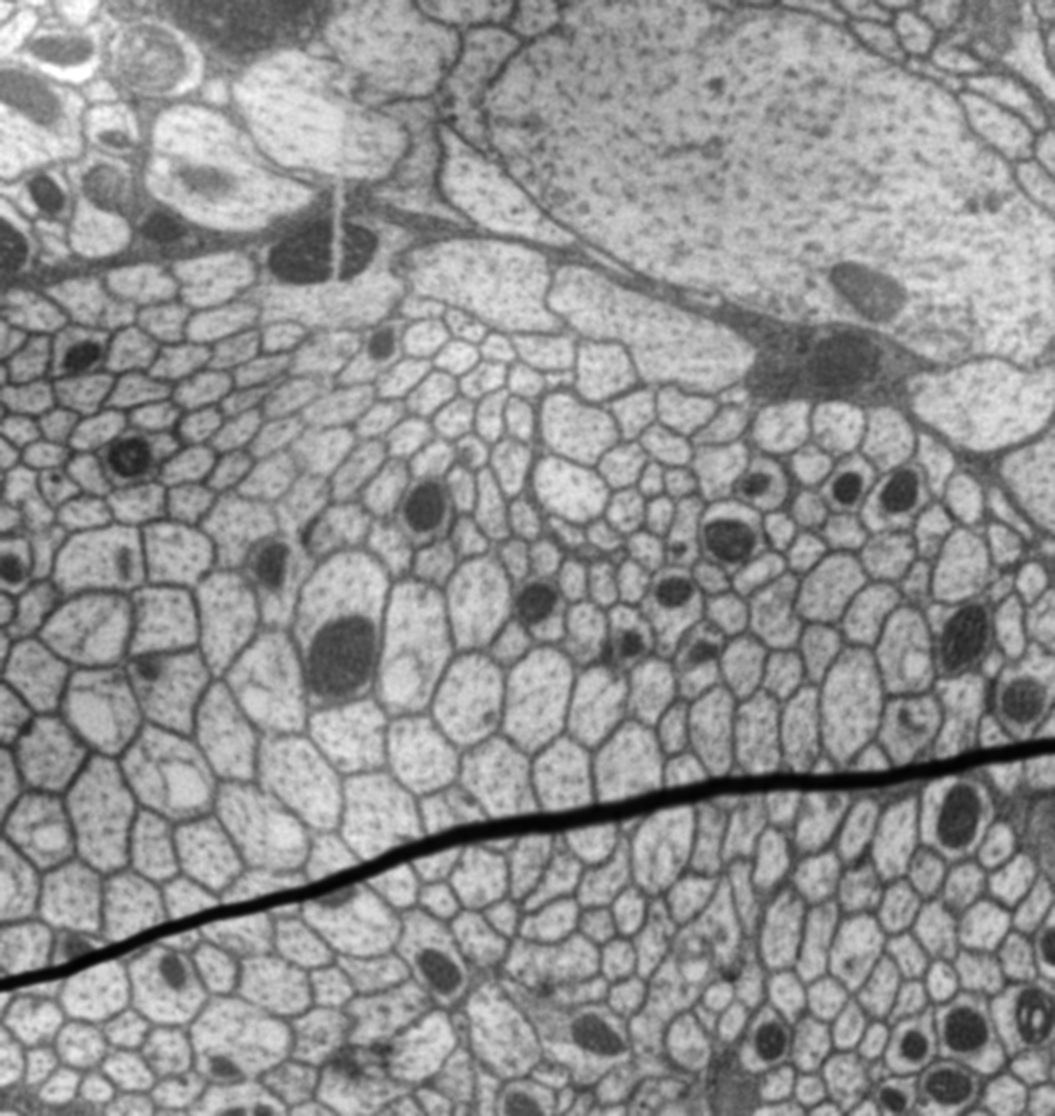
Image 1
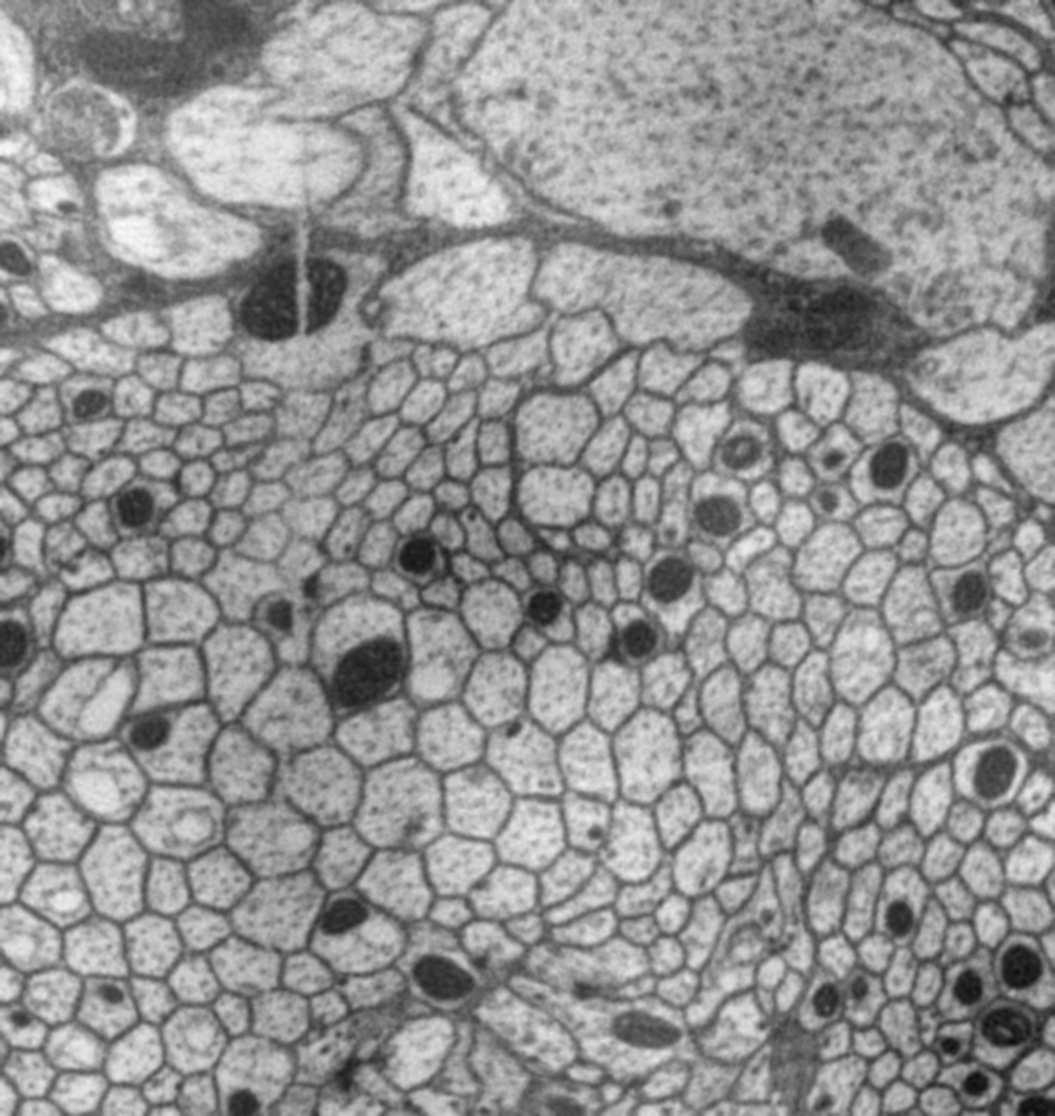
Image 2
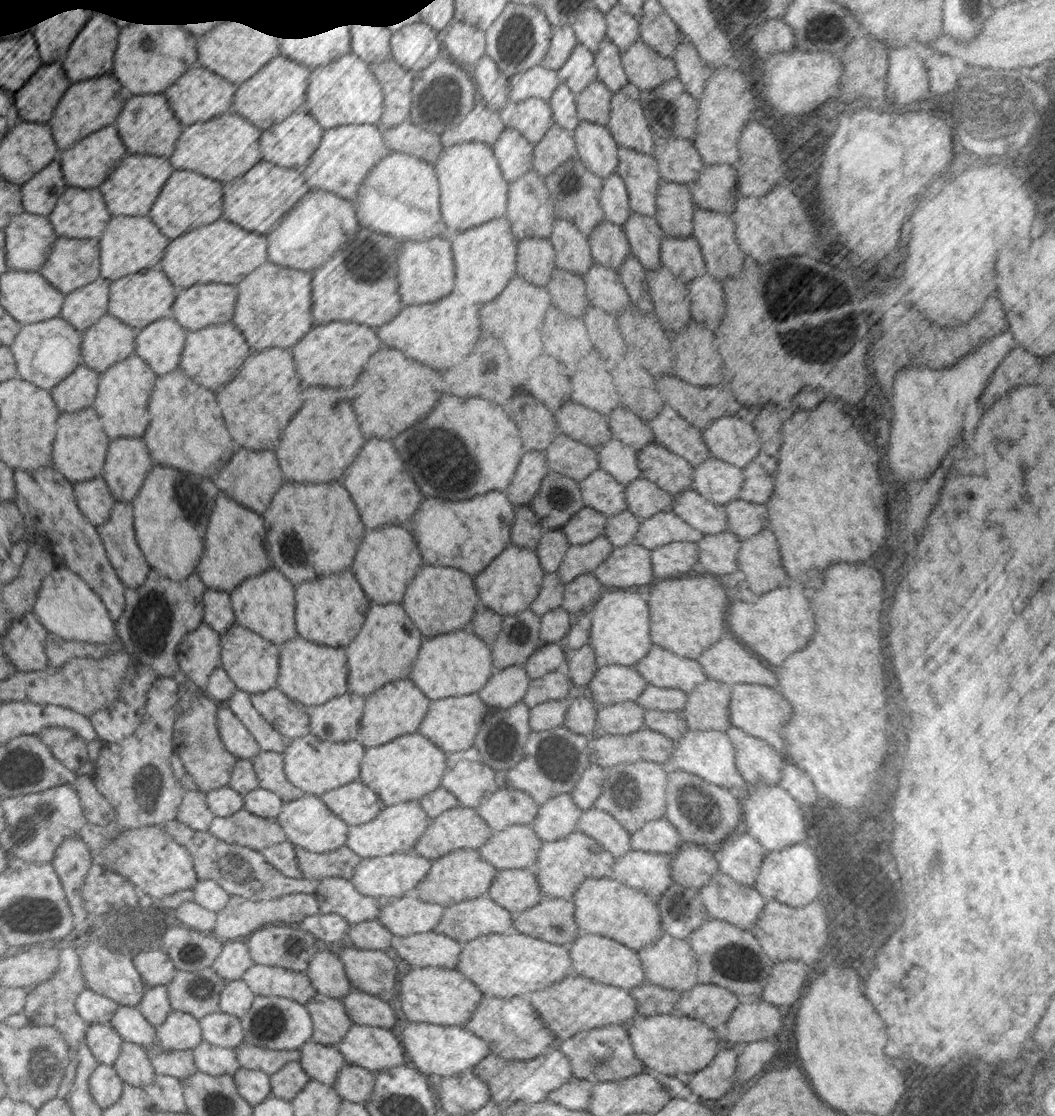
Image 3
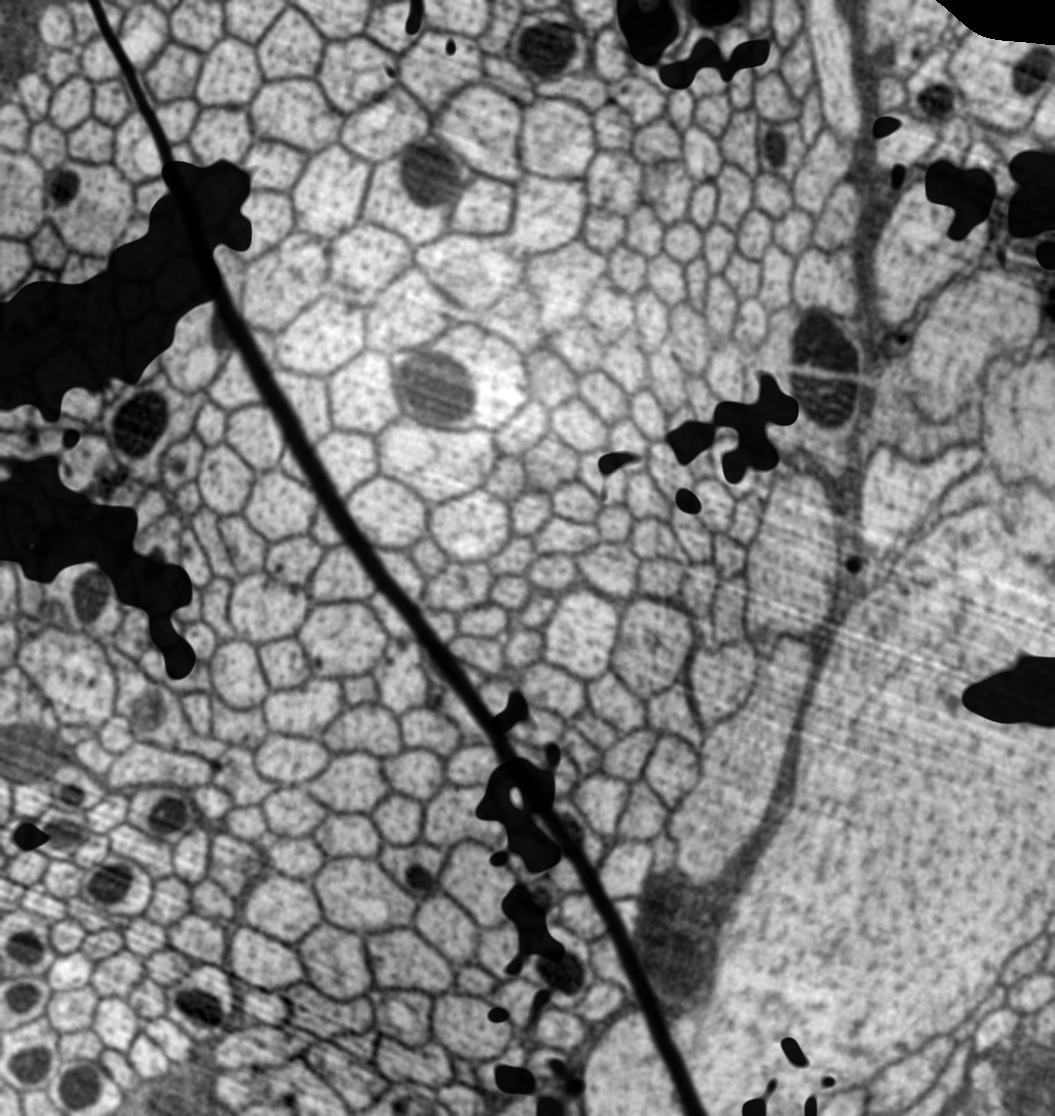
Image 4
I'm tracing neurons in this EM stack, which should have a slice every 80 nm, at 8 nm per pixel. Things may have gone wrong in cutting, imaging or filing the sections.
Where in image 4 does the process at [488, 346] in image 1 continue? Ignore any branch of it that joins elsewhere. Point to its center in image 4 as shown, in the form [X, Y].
[728, 559]

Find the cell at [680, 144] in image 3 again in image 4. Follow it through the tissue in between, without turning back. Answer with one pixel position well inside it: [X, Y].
[771, 193]

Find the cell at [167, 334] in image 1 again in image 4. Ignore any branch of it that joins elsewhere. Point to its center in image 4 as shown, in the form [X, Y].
[793, 231]

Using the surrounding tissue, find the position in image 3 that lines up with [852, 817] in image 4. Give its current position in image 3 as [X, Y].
[984, 732]

